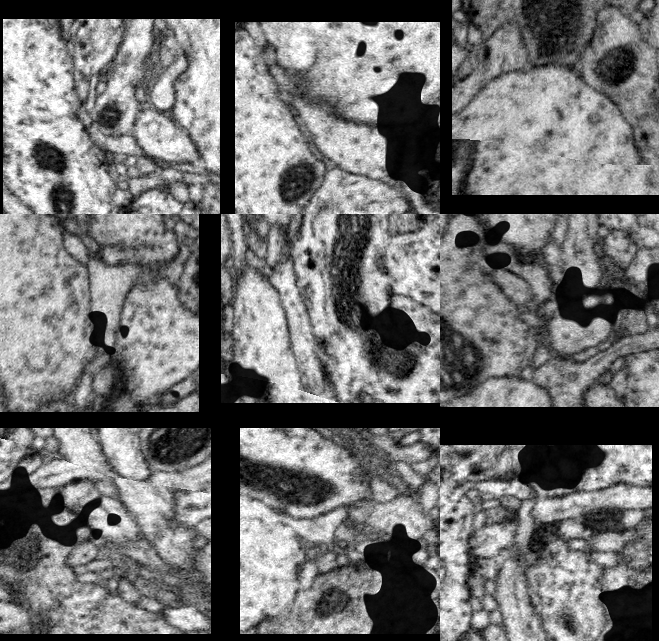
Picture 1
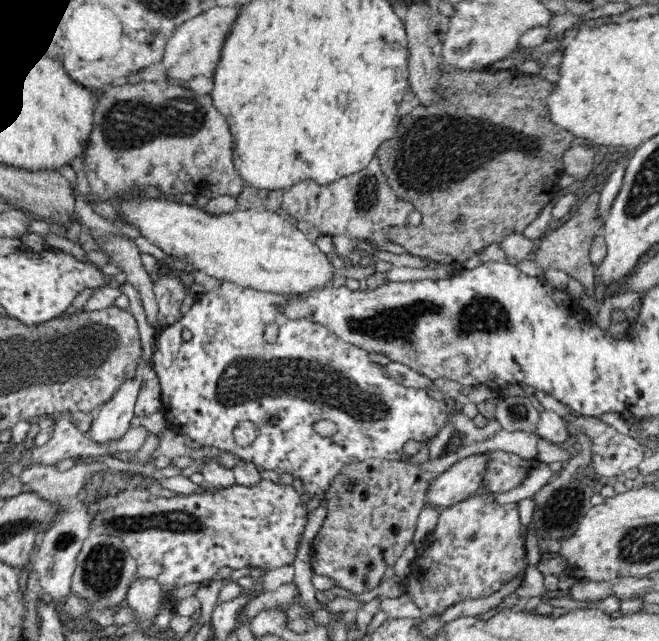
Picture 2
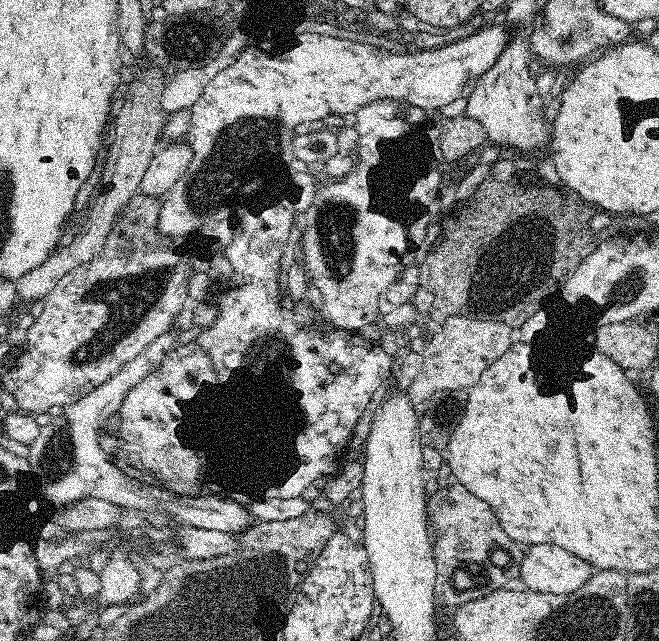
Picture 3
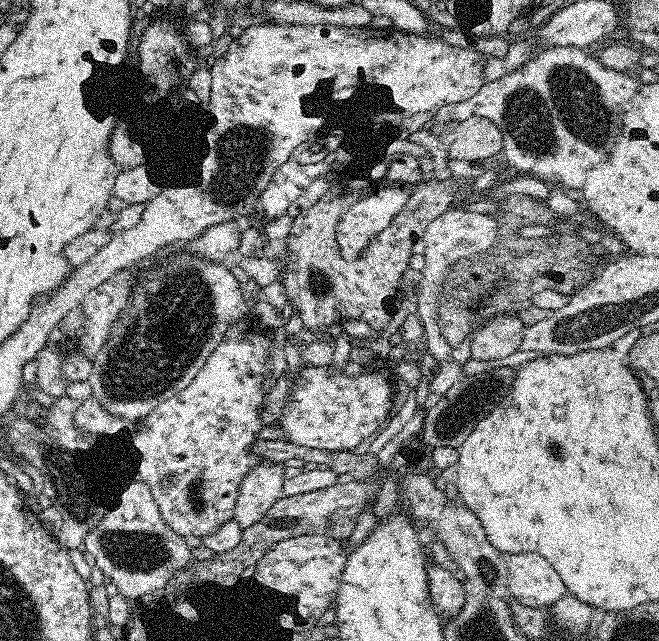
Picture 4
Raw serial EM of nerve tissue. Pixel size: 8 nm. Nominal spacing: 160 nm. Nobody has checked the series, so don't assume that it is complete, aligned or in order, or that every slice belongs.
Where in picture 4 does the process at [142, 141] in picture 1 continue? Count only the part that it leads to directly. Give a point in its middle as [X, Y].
[138, 184]

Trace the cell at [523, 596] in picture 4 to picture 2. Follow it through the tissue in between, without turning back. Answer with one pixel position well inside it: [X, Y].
[194, 48]

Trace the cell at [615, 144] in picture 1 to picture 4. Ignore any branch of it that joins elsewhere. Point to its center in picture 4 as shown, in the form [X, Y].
[566, 453]

